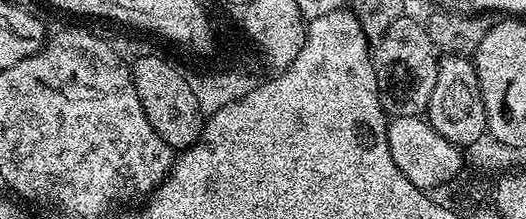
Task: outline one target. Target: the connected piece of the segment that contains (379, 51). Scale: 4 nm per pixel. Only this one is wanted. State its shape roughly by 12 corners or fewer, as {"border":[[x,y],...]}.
{"border":[[401,18],[371,54],[386,116],[424,116],[439,52]]}

